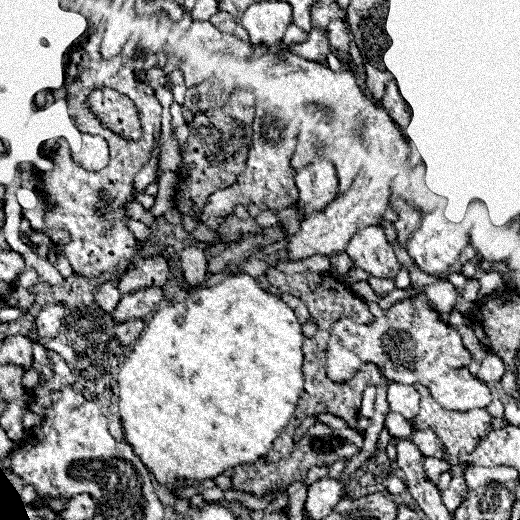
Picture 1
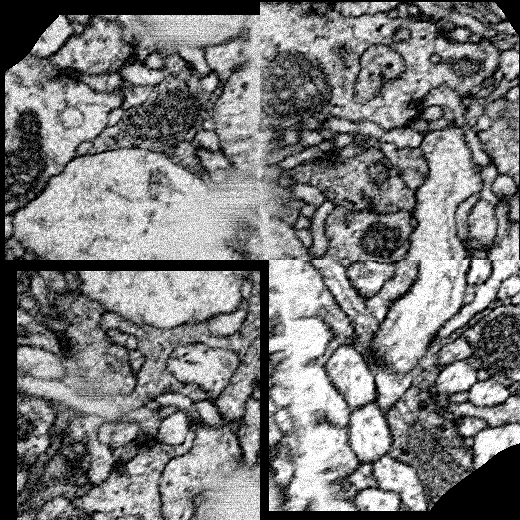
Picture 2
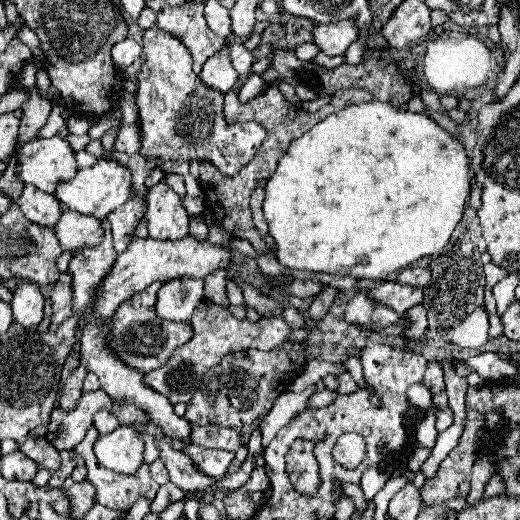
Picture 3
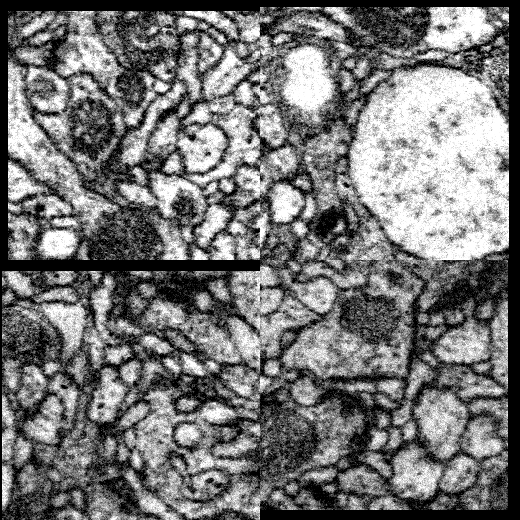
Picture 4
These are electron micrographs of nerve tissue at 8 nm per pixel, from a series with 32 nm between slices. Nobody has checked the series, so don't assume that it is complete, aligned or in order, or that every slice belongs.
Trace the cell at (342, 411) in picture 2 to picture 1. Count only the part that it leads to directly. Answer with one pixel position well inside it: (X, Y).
(435, 245)

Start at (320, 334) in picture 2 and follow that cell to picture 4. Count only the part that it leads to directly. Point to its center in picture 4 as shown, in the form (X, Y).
(470, 342)

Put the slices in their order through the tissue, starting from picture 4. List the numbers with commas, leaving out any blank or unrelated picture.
4, 3, 1, 2

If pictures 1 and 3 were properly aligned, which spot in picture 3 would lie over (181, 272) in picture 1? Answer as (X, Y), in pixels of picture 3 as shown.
(337, 300)

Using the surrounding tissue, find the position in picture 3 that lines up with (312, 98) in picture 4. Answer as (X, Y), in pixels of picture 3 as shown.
(434, 68)

